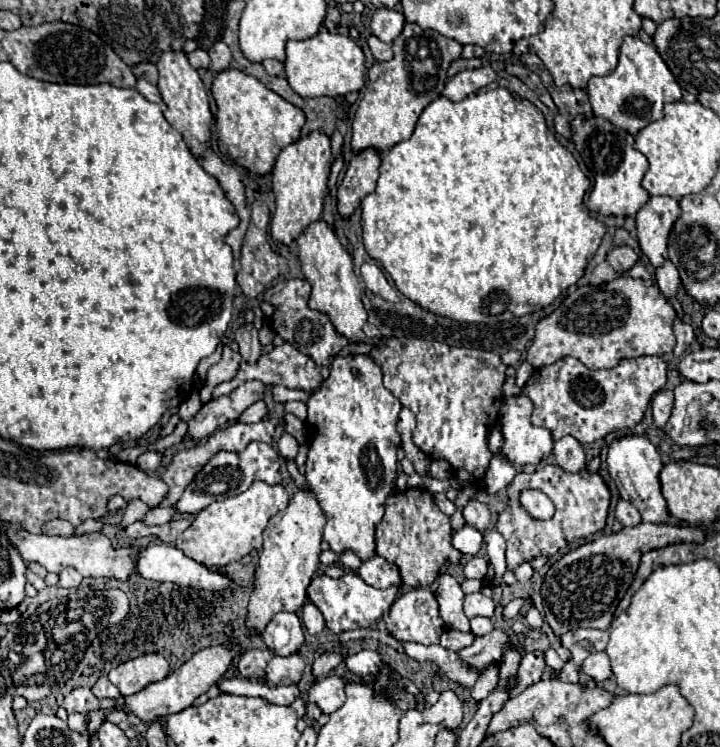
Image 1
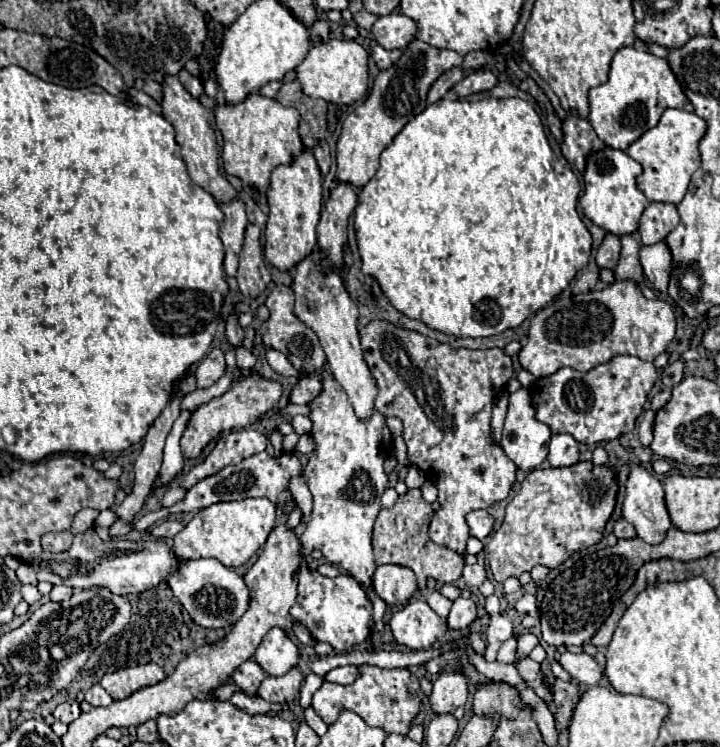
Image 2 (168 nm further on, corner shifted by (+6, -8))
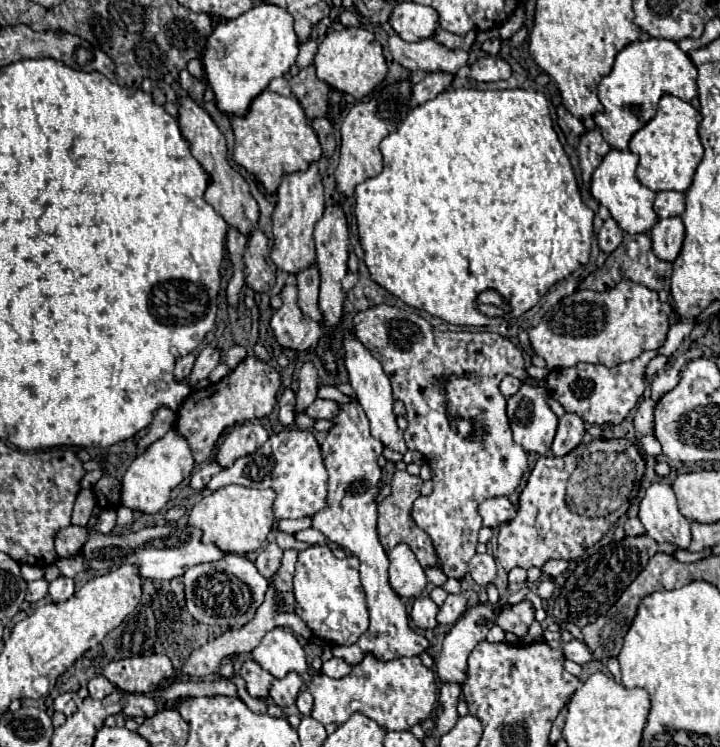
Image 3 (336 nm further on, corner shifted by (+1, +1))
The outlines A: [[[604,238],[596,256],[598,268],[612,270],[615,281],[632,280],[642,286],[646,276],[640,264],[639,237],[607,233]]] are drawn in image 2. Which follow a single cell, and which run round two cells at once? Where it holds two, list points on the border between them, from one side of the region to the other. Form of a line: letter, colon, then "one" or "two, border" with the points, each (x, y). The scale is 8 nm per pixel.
A: two, border (620, 236), (620, 251), (612, 270)

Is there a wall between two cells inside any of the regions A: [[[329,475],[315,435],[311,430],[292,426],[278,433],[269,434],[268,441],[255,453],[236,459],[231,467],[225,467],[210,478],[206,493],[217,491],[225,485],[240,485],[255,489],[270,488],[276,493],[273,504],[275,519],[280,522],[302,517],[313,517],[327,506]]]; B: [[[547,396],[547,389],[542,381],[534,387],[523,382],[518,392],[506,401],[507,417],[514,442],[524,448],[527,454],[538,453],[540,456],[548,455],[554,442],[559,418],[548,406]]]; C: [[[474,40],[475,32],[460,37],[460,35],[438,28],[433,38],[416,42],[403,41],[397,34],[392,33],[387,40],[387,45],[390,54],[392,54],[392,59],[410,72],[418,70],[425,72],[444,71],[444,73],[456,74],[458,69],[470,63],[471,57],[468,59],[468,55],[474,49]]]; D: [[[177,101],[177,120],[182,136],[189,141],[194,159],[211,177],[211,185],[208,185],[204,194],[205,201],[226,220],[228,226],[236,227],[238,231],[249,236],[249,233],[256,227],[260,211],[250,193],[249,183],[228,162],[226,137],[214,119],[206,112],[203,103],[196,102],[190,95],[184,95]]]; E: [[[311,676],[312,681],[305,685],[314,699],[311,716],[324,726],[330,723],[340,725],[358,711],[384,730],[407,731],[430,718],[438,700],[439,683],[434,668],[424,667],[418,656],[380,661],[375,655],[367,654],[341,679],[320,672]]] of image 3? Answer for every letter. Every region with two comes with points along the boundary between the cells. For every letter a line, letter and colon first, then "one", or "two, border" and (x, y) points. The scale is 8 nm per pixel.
A: one
B: one
C: two, border (432, 38), (452, 50), (466, 49), (469, 51)
D: one
E: one

